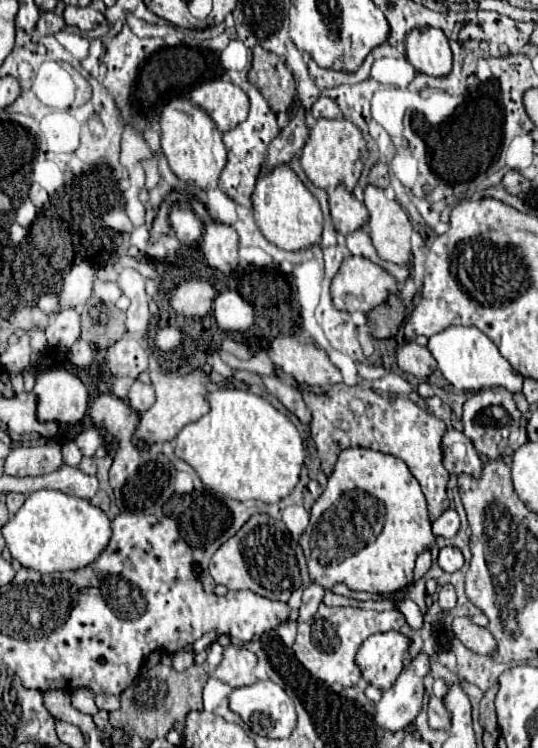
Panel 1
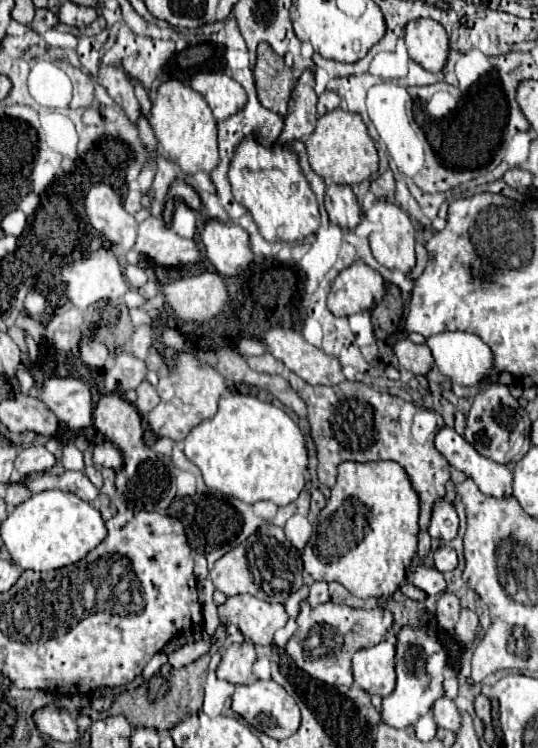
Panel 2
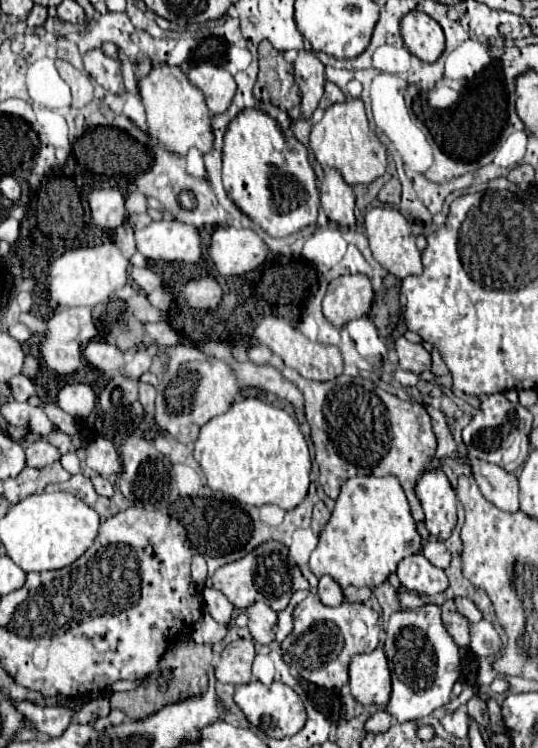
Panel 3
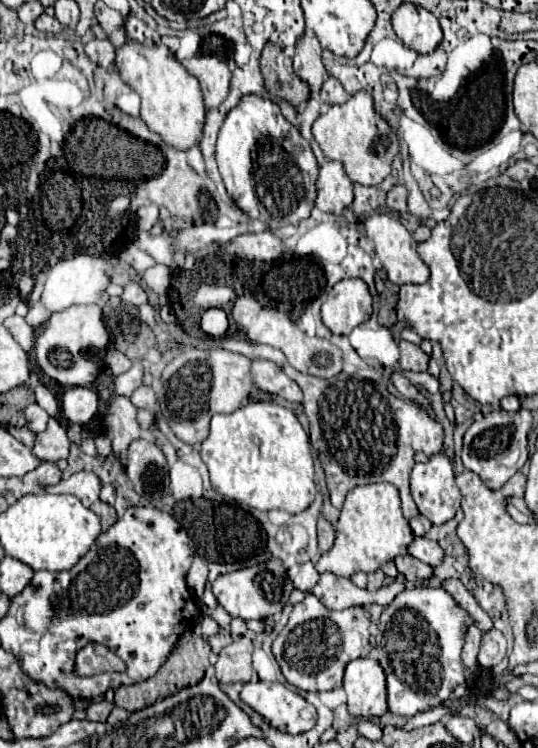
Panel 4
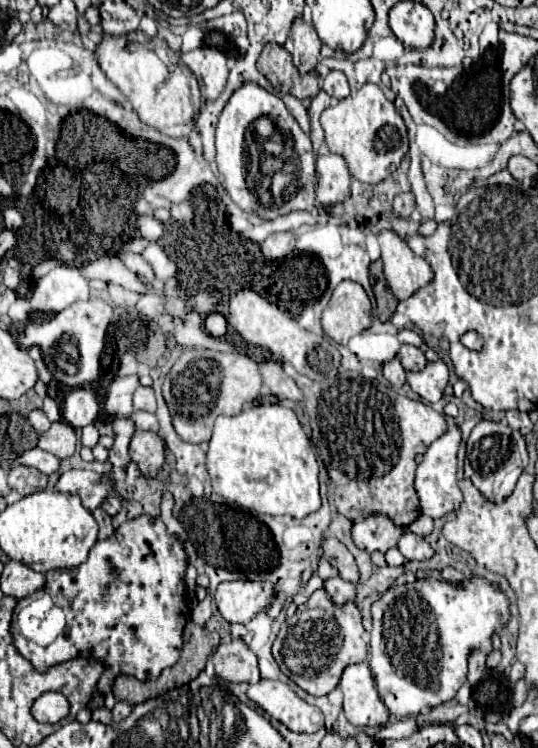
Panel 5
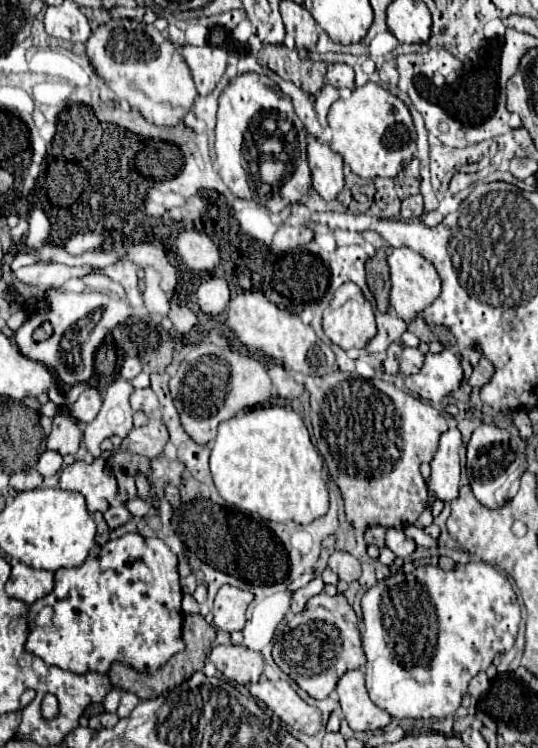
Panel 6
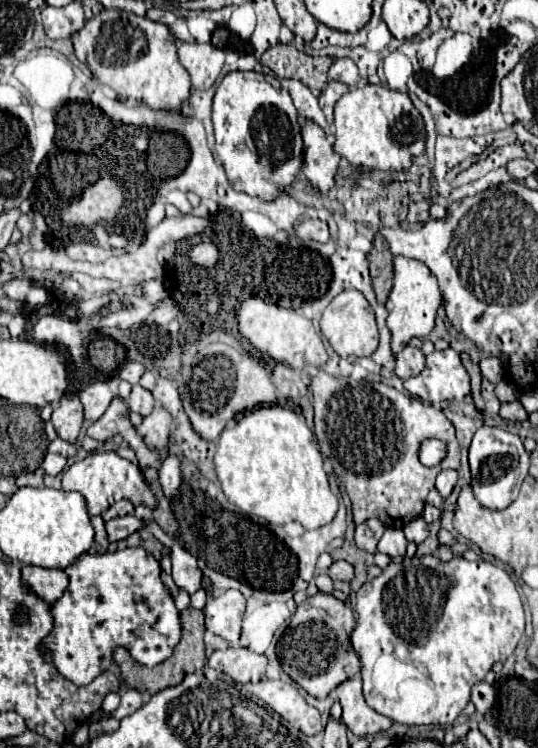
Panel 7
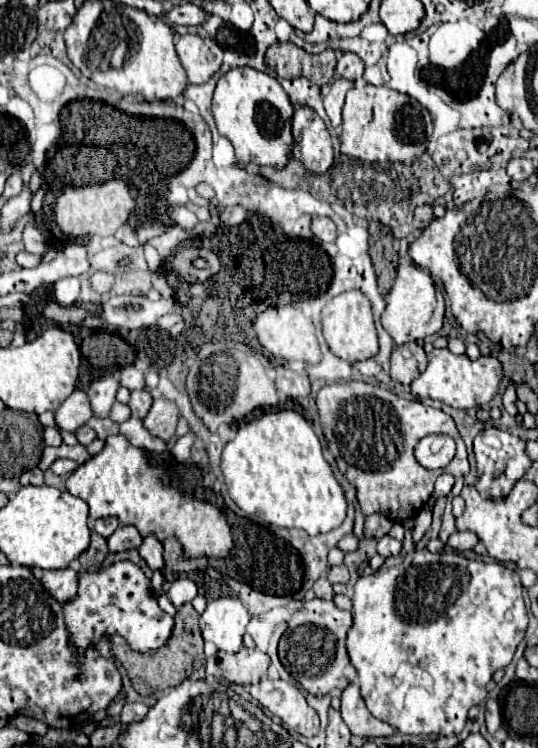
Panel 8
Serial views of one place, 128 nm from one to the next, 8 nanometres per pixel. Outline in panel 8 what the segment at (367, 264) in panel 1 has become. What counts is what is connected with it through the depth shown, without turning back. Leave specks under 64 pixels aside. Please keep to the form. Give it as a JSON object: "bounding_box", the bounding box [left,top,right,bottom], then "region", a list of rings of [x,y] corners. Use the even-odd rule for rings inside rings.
{"bounding_box":[322,292,378,362],"region":[[[342,292],[334,296],[322,310],[322,334],[330,346],[330,350],[348,362],[358,362],[376,356],[378,352],[378,336],[376,336],[376,326],[374,326],[374,316],[372,316],[372,306],[370,300],[358,292]]]}

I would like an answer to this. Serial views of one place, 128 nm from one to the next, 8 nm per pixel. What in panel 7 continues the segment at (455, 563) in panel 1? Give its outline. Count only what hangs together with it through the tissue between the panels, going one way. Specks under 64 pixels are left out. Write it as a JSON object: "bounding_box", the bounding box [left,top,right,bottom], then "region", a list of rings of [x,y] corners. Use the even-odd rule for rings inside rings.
{"bounding_box":[378,528,406,558],"region":[[[386,528],[386,532],[382,534],[380,542],[378,542],[378,550],[388,554],[390,558],[396,556],[404,556],[406,554],[406,538],[404,532],[400,528]]]}

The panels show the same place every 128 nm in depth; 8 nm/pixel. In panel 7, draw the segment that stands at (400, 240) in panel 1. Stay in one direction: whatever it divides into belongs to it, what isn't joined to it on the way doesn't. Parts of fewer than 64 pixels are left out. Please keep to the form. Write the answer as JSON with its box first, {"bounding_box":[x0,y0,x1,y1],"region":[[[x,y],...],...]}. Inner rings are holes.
{"bounding_box":[388,256,442,356],"region":[[[394,256],[394,286],[388,298],[388,328],[392,332],[392,354],[396,356],[410,338],[426,336],[434,328],[436,312],[442,304],[442,294],[436,282],[436,276],[420,260]]]}

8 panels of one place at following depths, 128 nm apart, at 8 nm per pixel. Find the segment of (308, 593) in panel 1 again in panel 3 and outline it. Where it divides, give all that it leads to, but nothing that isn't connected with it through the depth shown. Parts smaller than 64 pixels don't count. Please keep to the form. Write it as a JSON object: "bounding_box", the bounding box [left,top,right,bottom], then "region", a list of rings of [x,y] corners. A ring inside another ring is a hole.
{"bounding_box":[318,576,342,606],"region":[[[322,576],[320,578],[320,584],[318,584],[318,598],[322,604],[326,606],[340,606],[342,604],[342,588],[336,586],[336,582],[328,576]]]}

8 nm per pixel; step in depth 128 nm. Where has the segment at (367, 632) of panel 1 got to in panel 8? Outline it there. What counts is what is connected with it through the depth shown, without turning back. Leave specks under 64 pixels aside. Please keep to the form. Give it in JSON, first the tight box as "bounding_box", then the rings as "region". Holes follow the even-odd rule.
{"bounding_box":[278,598,356,696],"region":[[[312,598],[306,600],[288,622],[288,630],[282,634],[278,644],[278,656],[282,666],[314,696],[324,696],[330,690],[344,690],[354,678],[356,668],[352,666],[346,650],[346,632],[352,626],[352,614],[340,610],[332,600]]]}

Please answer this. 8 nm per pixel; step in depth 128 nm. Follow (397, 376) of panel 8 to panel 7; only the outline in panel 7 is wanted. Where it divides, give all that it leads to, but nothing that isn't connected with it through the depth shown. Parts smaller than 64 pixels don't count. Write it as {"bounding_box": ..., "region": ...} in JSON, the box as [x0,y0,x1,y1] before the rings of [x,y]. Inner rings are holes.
{"bounding_box":[396,346,424,380],"region":[[[406,346],[398,356],[396,356],[396,376],[400,376],[402,380],[408,380],[416,374],[420,374],[424,370],[424,354],[414,348],[414,346]]]}

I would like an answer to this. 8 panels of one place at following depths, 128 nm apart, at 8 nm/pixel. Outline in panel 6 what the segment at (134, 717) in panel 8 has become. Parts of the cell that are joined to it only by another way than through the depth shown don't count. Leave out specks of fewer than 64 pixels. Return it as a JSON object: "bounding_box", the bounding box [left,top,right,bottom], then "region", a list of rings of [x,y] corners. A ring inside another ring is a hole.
{"bounding_box":[116,692,138,718],"region":[[[124,692],[122,694],[122,700],[120,700],[120,706],[118,706],[118,712],[116,712],[118,718],[126,718],[126,716],[129,716],[136,704],[138,704],[138,696],[132,694],[132,692]]]}

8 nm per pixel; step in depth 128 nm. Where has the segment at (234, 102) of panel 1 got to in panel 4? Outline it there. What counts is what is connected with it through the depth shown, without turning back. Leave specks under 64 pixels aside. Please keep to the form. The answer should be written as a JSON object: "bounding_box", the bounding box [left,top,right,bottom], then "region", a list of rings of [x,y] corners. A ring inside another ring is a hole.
{"bounding_box":[182,56,230,108],"region":[[[194,56],[182,62],[184,68],[198,78],[204,92],[206,108],[218,108],[228,96],[230,88],[230,70],[228,64],[216,56]]]}

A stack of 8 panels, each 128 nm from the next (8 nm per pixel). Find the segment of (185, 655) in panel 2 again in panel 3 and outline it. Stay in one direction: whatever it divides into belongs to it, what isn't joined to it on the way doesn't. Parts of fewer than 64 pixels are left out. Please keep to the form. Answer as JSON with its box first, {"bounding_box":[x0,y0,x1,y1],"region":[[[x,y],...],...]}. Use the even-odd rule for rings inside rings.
{"bounding_box":[192,614,228,644],"region":[[[204,614],[196,624],[194,624],[194,632],[192,638],[196,644],[216,644],[226,636],[228,628],[220,626],[218,622],[214,622],[214,618],[210,614]]]}

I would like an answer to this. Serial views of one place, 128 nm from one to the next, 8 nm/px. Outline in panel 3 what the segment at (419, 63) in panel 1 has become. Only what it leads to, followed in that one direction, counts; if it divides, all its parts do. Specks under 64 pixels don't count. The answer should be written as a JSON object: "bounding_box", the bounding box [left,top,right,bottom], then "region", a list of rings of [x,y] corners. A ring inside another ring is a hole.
{"bounding_box":[400,12,446,64],"region":[[[420,12],[406,14],[402,18],[400,30],[406,48],[422,62],[432,64],[442,56],[446,48],[444,32],[442,26],[428,14],[420,14]]]}

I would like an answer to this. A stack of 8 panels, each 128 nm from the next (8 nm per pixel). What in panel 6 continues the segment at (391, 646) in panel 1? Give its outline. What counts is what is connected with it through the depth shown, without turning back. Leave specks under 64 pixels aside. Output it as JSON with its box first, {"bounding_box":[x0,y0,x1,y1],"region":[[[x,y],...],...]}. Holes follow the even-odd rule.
{"bounding_box":[336,670,390,732],"region":[[[350,670],[346,672],[336,686],[336,692],[340,696],[342,712],[350,724],[352,730],[364,732],[364,730],[380,730],[390,724],[390,714],[378,708],[366,692],[364,686],[364,670]]]}

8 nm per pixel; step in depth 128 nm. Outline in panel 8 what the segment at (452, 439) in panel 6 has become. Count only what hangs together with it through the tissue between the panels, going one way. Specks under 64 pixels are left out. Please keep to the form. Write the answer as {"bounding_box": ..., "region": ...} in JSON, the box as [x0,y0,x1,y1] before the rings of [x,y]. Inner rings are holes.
{"bounding_box":[434,474,454,498],"region":[[[442,474],[442,476],[436,480],[434,492],[438,492],[440,498],[442,498],[442,496],[448,496],[448,492],[452,490],[452,486],[454,486],[454,476],[452,476],[452,474]]]}

